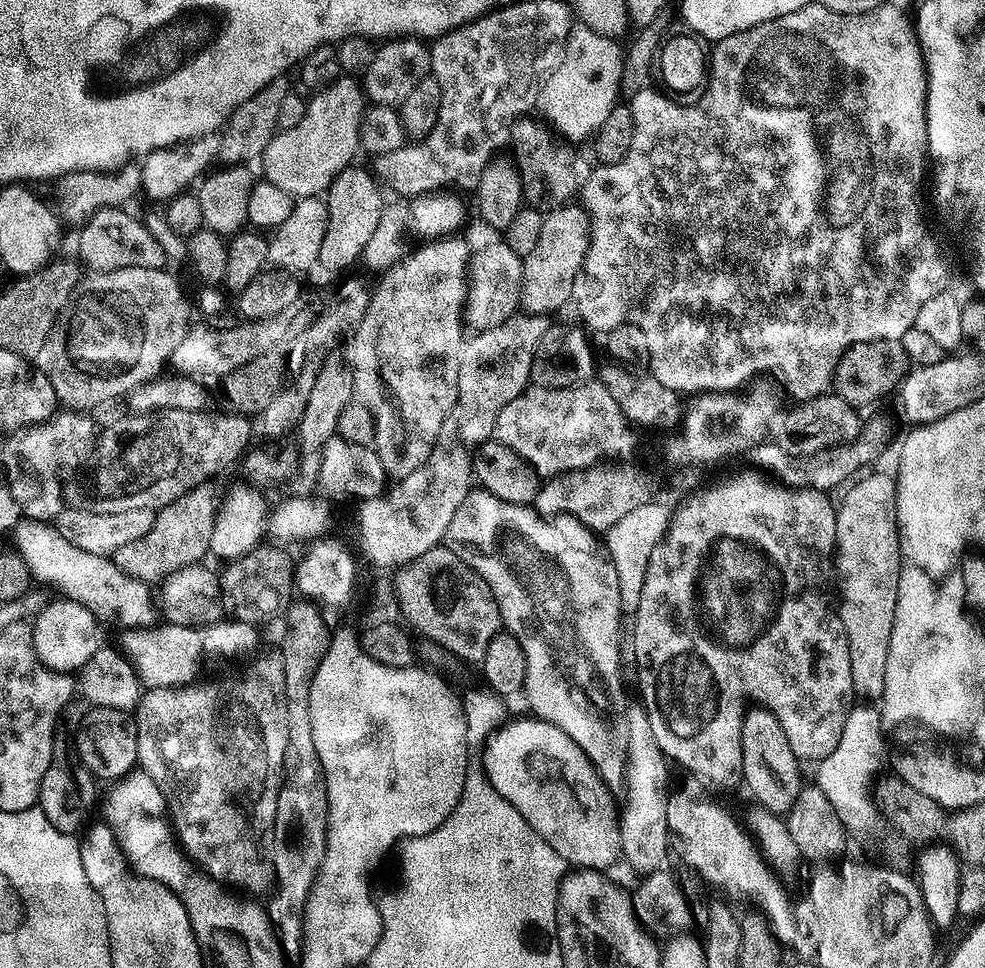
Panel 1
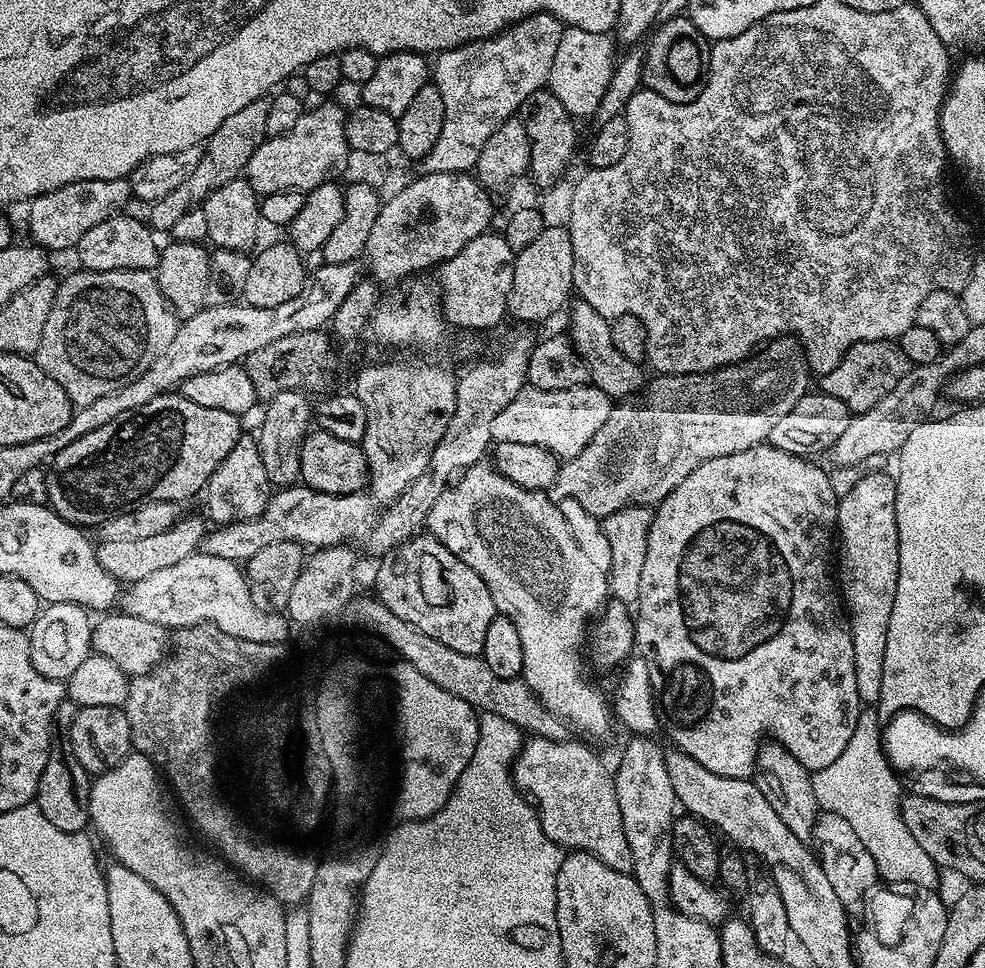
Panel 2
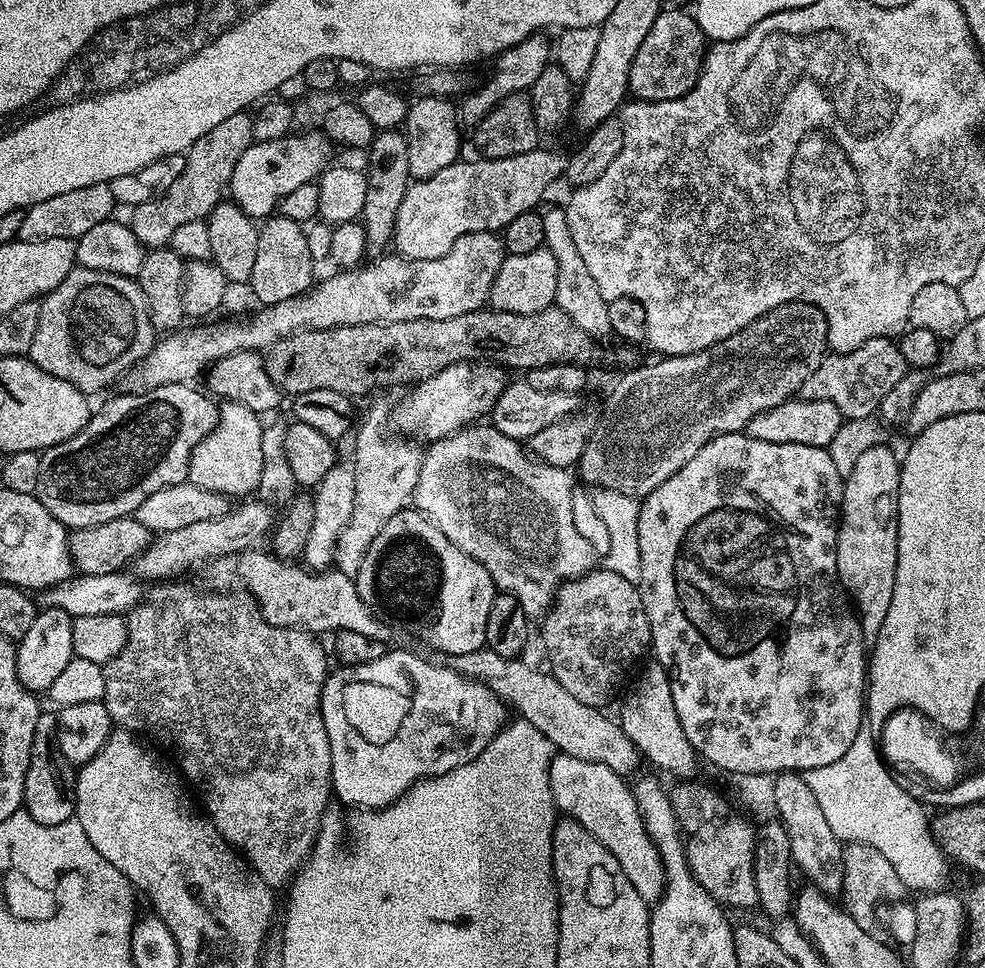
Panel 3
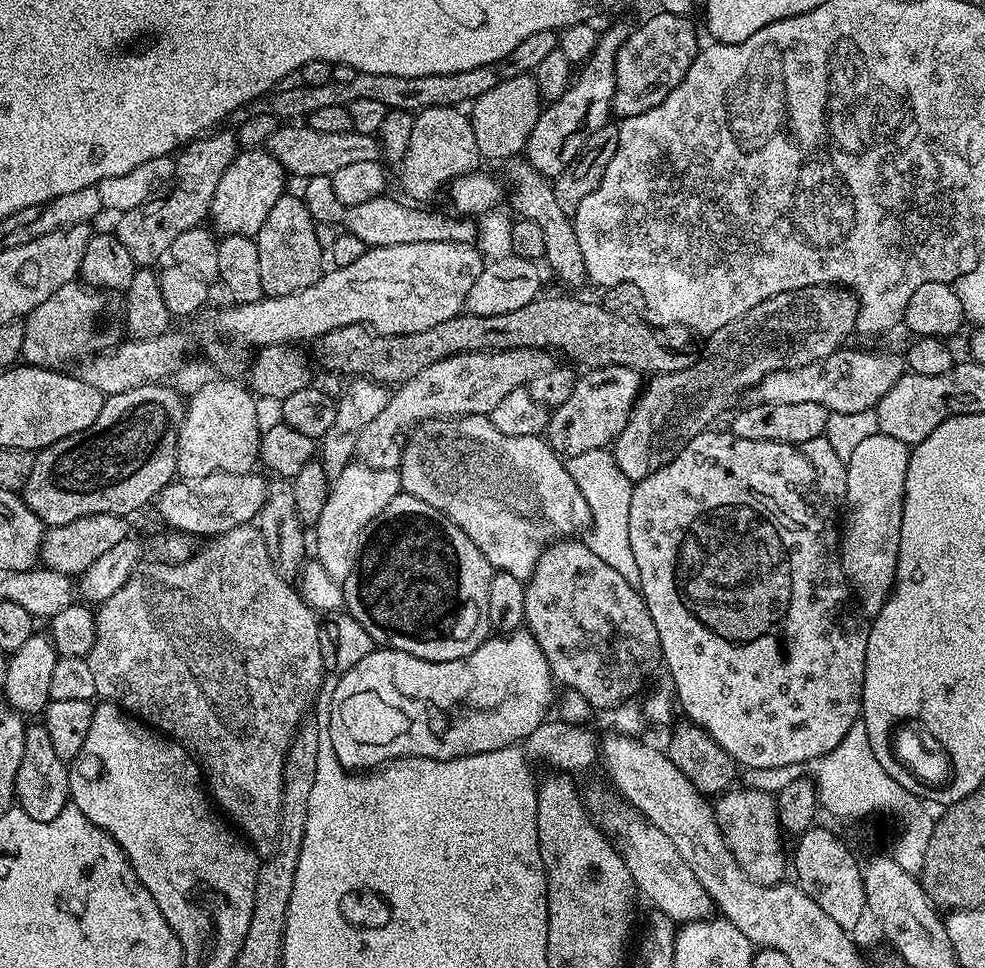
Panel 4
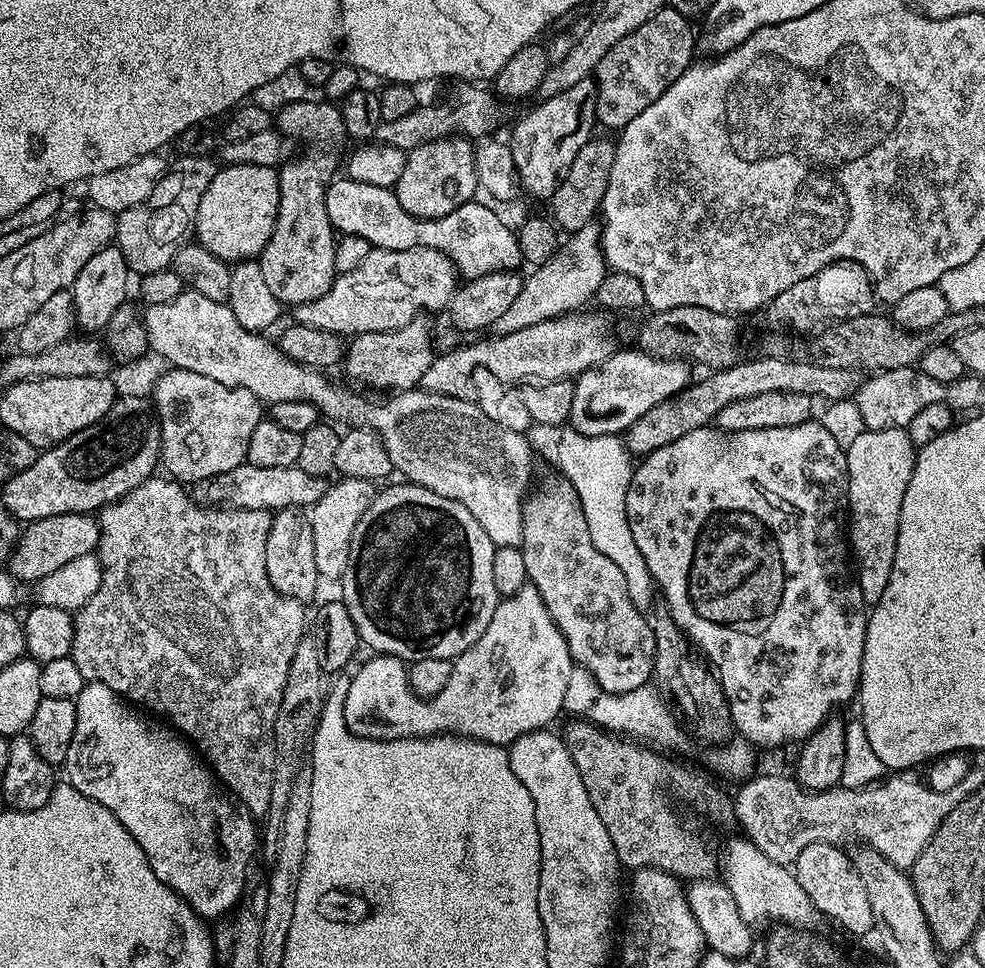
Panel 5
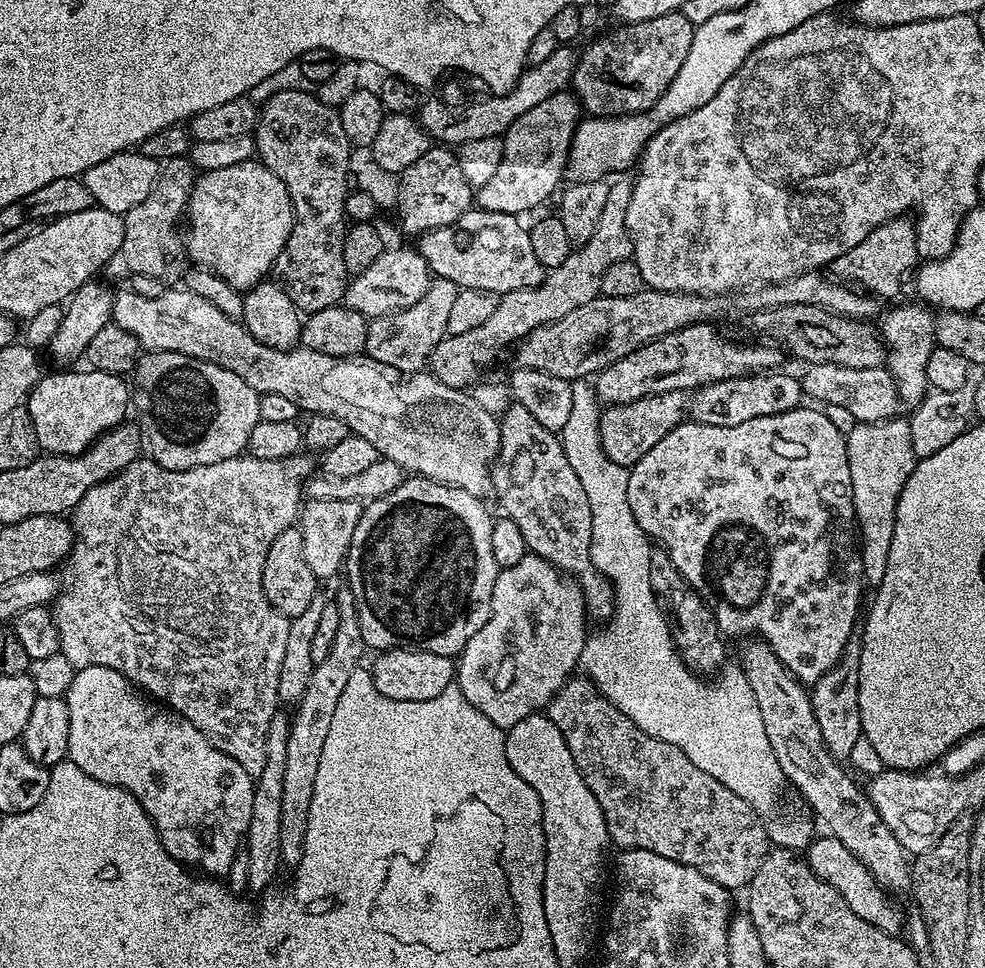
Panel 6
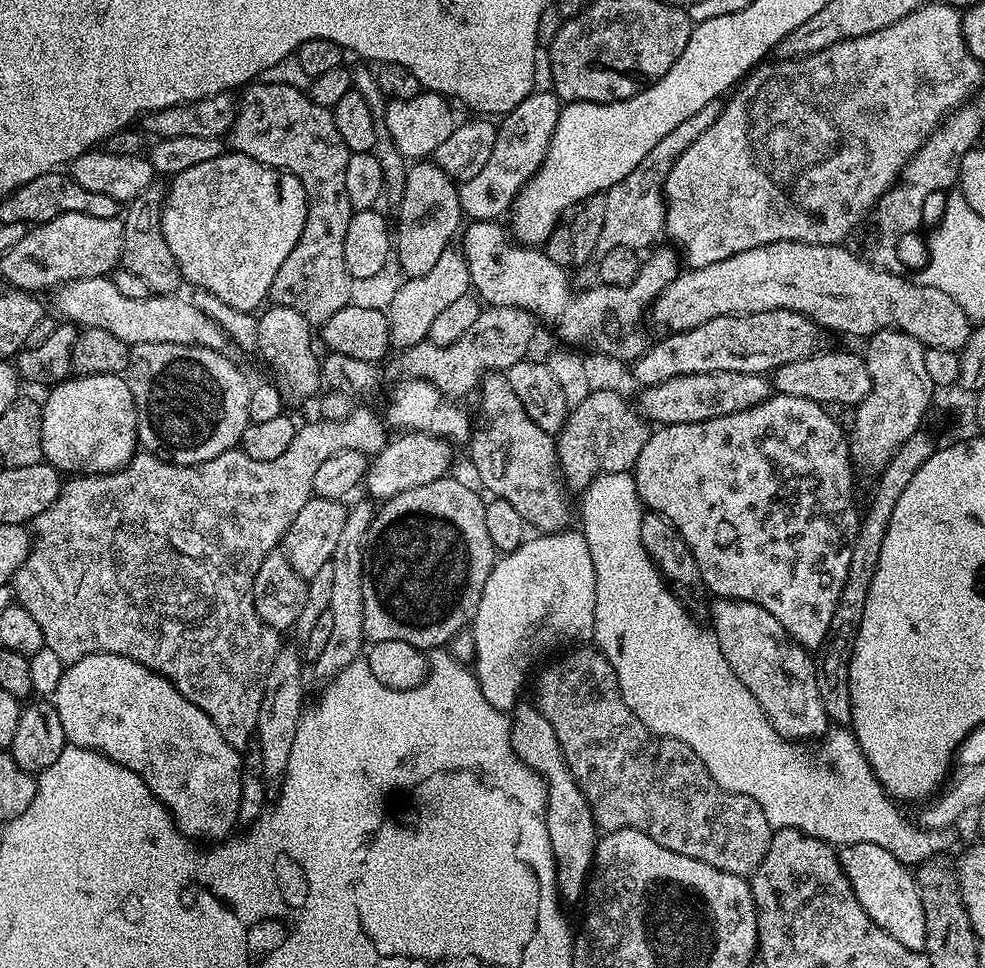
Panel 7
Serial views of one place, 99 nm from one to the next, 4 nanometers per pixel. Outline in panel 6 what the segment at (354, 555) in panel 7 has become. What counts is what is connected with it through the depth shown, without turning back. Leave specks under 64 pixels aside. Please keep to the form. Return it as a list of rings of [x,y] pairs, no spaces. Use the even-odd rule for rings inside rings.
[[[341,587],[340,593],[334,597],[338,610],[338,631],[334,642],[330,645],[330,654],[322,658],[322,662],[314,665],[310,674],[310,683],[306,686],[306,694],[302,694],[299,704],[295,705],[288,725],[288,741],[286,742],[286,775],[282,777],[282,826],[280,827],[280,859],[285,865],[299,864],[304,853],[304,842],[308,833],[310,802],[314,798],[314,778],[318,774],[318,762],[322,762],[322,746],[326,746],[326,734],[330,734],[330,722],[334,722],[334,710],[338,710],[338,698],[342,698],[342,690],[346,690],[346,682],[350,682],[350,674],[361,667],[360,660],[366,653],[366,645],[362,638],[362,626],[358,626],[358,610],[356,596],[351,588]]]

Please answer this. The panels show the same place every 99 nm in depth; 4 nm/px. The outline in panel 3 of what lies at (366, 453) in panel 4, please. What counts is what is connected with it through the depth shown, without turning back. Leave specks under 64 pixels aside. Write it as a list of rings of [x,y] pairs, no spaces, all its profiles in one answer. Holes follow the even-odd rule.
[[[458,362],[454,366],[446,366],[446,370],[420,381],[409,391],[412,393],[394,408],[394,424],[401,428],[399,431],[405,437],[419,438],[424,442],[453,436],[461,428],[475,425],[479,416],[487,417],[491,413],[510,383],[509,377],[504,375],[506,372],[501,365],[487,362]]]

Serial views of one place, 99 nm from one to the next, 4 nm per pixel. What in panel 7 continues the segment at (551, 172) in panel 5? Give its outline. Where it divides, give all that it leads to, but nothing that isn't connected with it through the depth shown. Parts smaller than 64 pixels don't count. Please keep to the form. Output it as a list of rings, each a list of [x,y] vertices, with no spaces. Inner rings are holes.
[[[534,90],[514,110],[503,113],[496,129],[494,150],[486,166],[474,178],[459,185],[460,205],[465,217],[473,220],[495,220],[511,209],[516,196],[530,182],[530,178],[542,166],[550,138],[554,138],[554,126],[558,126],[562,101],[551,90]]]

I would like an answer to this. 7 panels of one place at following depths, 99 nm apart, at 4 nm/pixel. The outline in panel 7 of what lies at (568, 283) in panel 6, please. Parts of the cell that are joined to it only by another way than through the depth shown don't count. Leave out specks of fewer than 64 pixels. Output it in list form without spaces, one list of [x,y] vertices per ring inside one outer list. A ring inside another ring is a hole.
[[[713,102],[702,106],[702,110],[698,110],[698,114],[690,114],[690,118],[686,118],[686,122],[682,122],[682,126],[674,126],[674,130],[670,130],[670,134],[666,134],[666,138],[662,138],[662,142],[658,142],[658,146],[654,146],[654,150],[650,150],[650,154],[646,154],[646,158],[642,158],[642,162],[634,170],[630,170],[630,174],[626,174],[626,178],[622,178],[622,182],[618,182],[608,189],[604,196],[606,223],[602,225],[600,231],[596,247],[597,253],[609,252],[614,250],[614,246],[623,244],[628,248],[648,250],[659,241],[656,239],[664,232],[666,207],[664,183],[666,178],[676,159],[686,150],[686,146],[690,146],[690,142],[694,142],[694,138],[698,138],[698,134],[702,134],[702,130],[706,130],[715,122],[720,110],[721,105]],[[488,306],[478,314],[474,326],[458,338],[458,342],[450,342],[450,346],[438,346],[431,342],[415,344],[399,353],[400,368],[408,378],[419,378],[432,384],[444,396],[461,398],[467,392],[475,393],[478,385],[489,372],[506,370],[514,366],[514,362],[525,359],[529,355],[528,347],[536,336],[535,315],[514,306]]]

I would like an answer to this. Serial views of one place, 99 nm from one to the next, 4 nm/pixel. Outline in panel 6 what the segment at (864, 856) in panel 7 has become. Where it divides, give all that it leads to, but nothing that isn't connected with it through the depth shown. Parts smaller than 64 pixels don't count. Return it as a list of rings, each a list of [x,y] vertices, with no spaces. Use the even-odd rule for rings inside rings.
[[[816,836],[806,849],[806,859],[810,870],[814,870],[814,874],[818,874],[818,878],[822,878],[822,882],[834,886],[834,890],[838,890],[838,894],[842,894],[842,902],[846,902],[846,906],[850,906],[850,910],[854,910],[854,914],[858,914],[858,918],[870,922],[870,926],[883,932],[896,934],[901,931],[902,914],[900,918],[899,910],[892,905],[890,898],[892,896],[881,887],[870,870],[838,838]]]

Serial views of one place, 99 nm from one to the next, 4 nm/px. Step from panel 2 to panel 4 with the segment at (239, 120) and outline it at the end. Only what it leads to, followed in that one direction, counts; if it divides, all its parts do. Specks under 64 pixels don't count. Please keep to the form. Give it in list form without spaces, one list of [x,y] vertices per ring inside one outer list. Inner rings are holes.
[[[220,131],[201,135],[183,145],[176,160],[176,175],[167,191],[142,206],[134,206],[134,210],[119,213],[117,220],[120,221],[114,227],[114,234],[138,266],[159,265],[168,256],[178,234],[201,227],[209,219],[214,190],[218,190],[218,181],[226,174],[226,166],[234,162],[238,151],[237,133]]]

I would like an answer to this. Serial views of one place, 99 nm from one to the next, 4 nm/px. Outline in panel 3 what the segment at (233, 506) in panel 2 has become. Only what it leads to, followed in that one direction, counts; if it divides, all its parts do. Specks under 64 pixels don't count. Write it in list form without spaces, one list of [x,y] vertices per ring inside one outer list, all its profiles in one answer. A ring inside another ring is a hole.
[[[233,400],[221,403],[214,430],[198,442],[190,458],[187,483],[202,486],[202,490],[214,490],[218,494],[235,498],[248,498],[256,492],[262,478],[262,434],[265,425],[250,406],[242,406]]]

